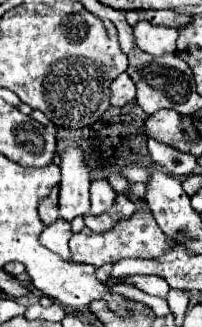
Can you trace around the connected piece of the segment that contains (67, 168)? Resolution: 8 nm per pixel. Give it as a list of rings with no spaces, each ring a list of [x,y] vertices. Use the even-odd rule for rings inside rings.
[[[68,145],[60,155],[60,169],[60,217],[72,221],[90,211],[90,167],[86,163],[86,153],[78,145]]]

